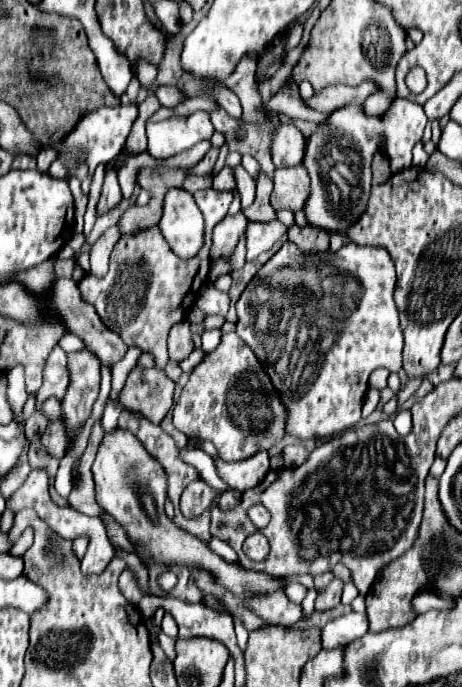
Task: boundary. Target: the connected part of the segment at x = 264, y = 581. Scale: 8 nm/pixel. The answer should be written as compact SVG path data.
M117 427L115 431L105 433L97 449L97 457L91 467L91 473L93 473L93 483L95 483L95 499L99 507L105 513L109 513L121 527L125 527L129 537L135 539L135 543L143 545L141 551L145 553L143 557L145 565L161 563L161 565L187 565L189 569L201 567L201 569L211 571L217 583L233 591L235 595L243 595L245 591L269 593L269 591L283 589L277 577L247 571L239 565L231 565L223 561L205 543L197 541L193 535L179 529L165 515L167 475L163 467L159 465L159 461L147 453L147 449L141 445L141 441L131 431Z

